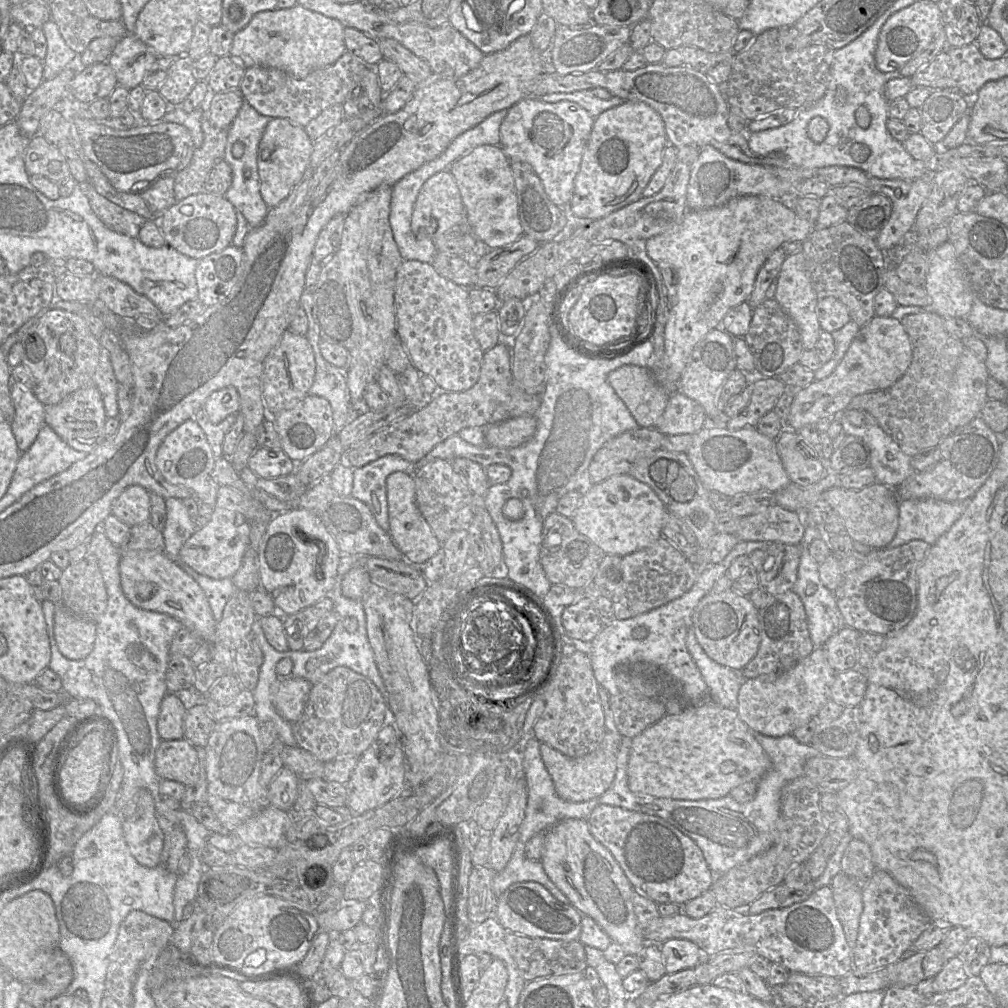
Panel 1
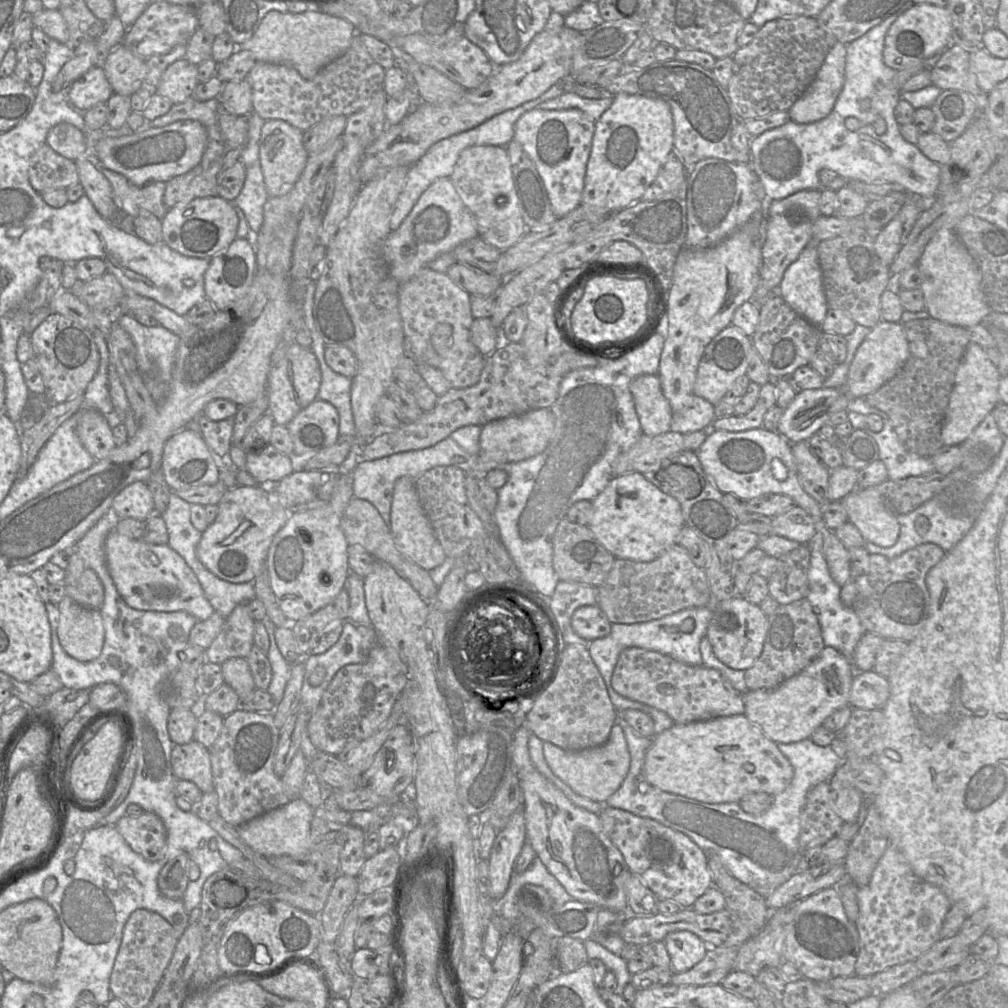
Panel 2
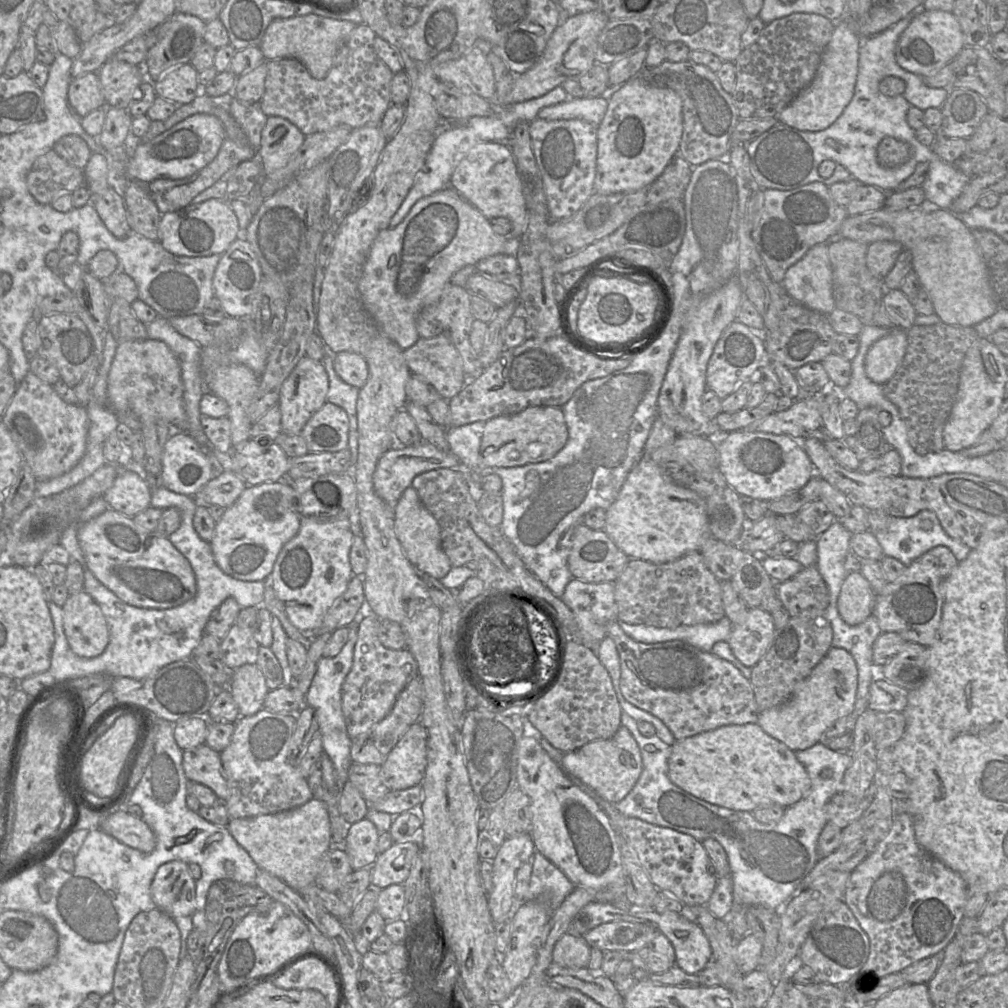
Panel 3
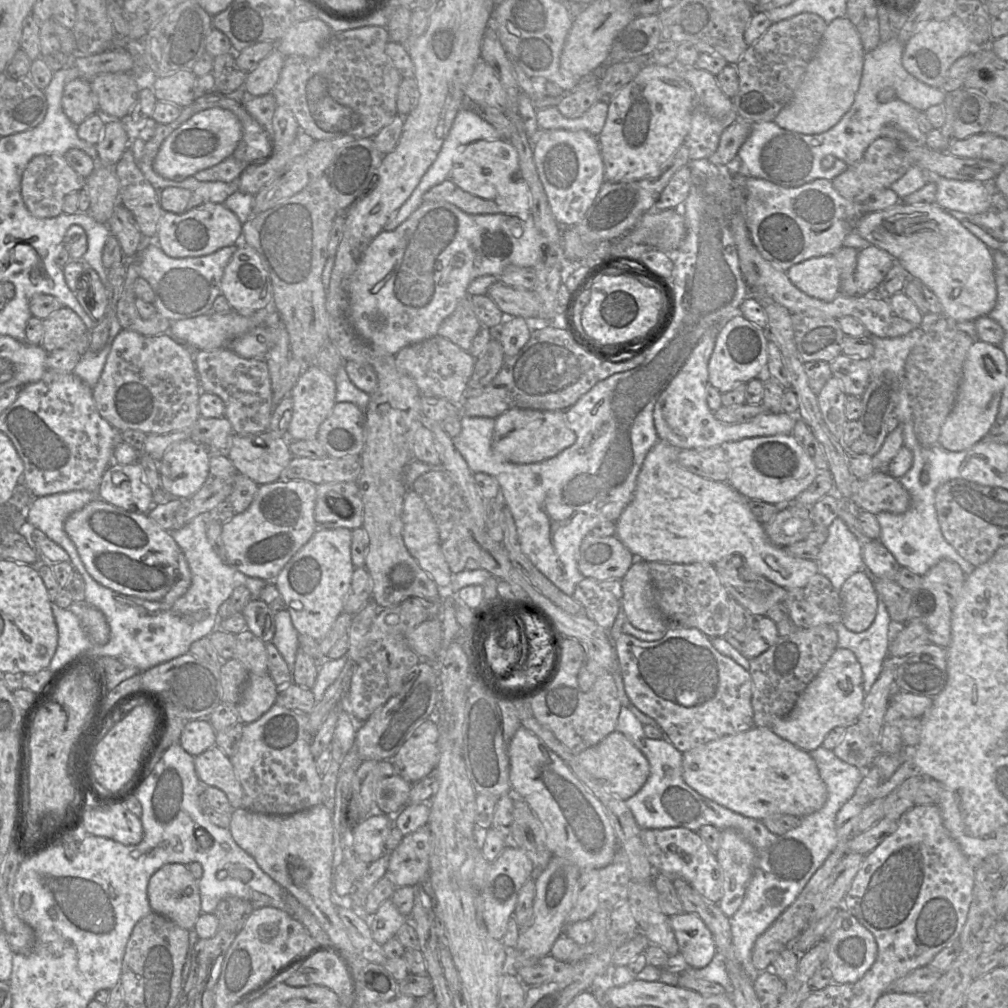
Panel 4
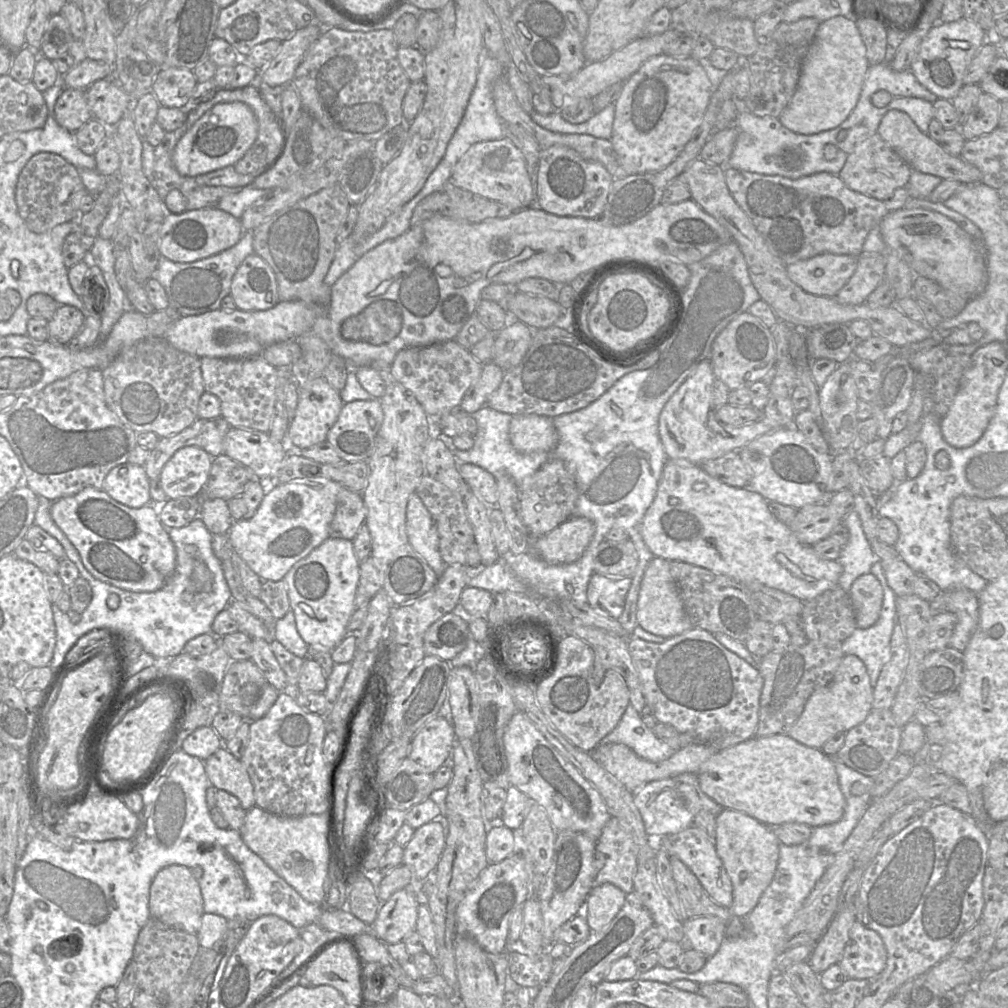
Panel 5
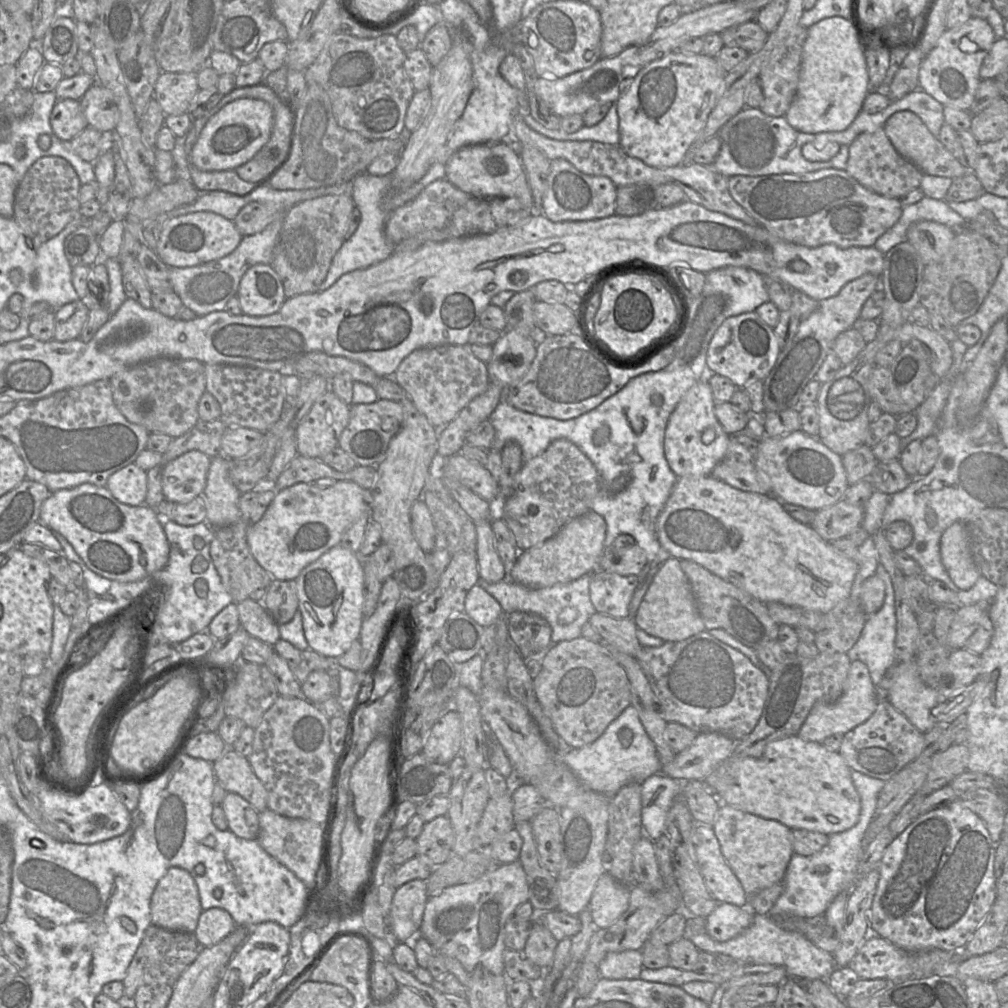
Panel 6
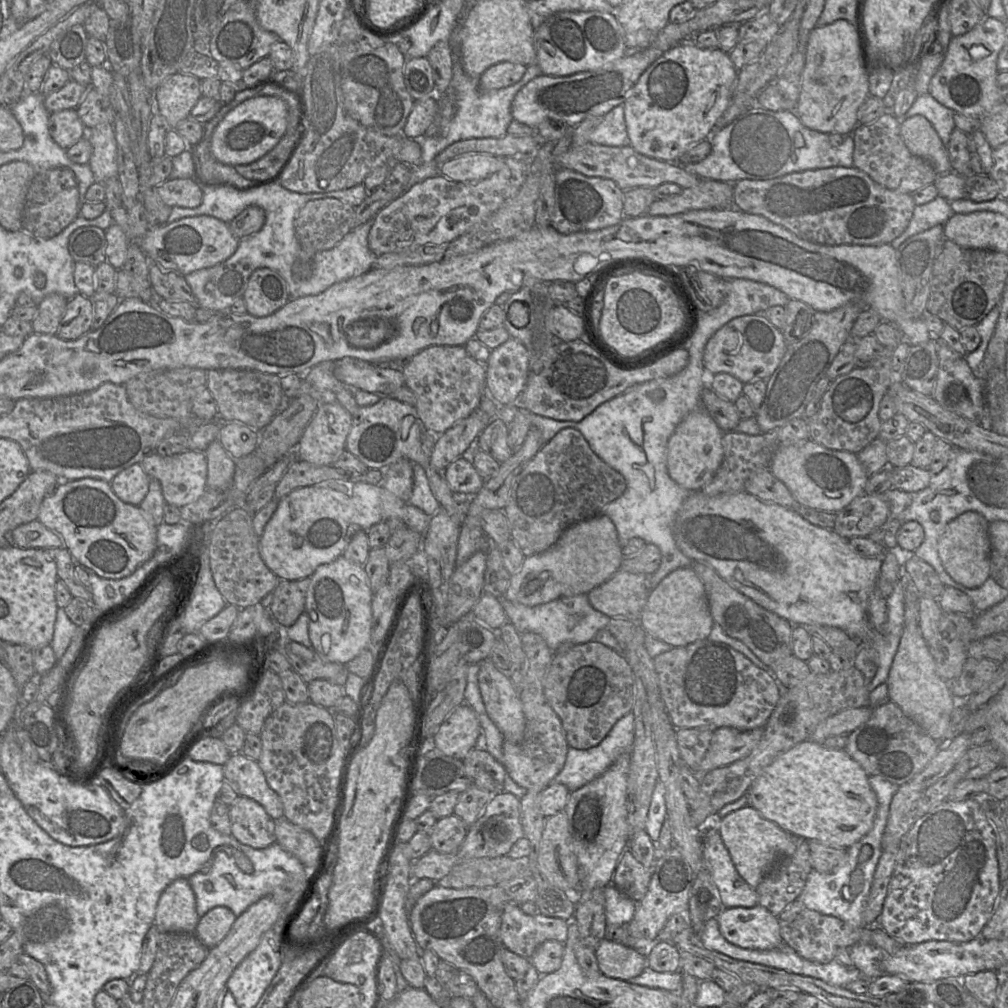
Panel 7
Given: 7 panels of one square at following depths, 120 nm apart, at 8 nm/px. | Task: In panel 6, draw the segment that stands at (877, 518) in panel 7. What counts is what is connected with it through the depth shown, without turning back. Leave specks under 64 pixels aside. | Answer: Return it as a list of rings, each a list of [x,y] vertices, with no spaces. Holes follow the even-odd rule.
[[[844,500],[816,511],[810,526],[825,541],[847,537],[860,527],[864,517],[864,506],[850,504]]]

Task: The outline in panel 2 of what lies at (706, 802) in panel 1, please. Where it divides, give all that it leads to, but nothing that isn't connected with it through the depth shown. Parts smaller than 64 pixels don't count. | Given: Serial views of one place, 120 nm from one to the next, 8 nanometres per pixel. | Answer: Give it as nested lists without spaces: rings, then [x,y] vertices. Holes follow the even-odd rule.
[[[618,712],[617,724],[623,729],[631,761],[627,776],[619,789],[605,801],[604,806],[654,819],[686,834],[707,854],[718,855],[736,879],[764,896],[770,895],[797,872],[802,853],[799,844],[800,815],[807,794],[817,784],[829,782],[843,763],[843,759],[830,745],[819,746],[810,738],[793,743],[777,743],[779,750],[793,766],[794,776],[788,787],[774,796],[772,806],[765,813],[753,815],[745,812],[738,802],[704,803],[649,786],[642,779],[642,769],[652,738],[636,733]]]

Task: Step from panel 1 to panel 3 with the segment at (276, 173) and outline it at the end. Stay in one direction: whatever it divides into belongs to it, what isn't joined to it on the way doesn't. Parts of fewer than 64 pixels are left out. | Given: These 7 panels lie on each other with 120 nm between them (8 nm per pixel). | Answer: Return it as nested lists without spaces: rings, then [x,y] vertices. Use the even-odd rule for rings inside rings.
[[[280,116],[268,117],[258,149],[264,177],[286,166],[304,139],[305,135],[289,120]]]

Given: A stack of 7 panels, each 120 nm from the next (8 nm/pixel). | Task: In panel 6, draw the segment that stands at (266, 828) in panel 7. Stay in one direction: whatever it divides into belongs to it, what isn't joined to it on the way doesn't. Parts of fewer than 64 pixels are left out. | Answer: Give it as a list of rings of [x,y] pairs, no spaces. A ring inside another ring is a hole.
[[[227,792],[221,807],[225,813],[228,830],[237,837],[257,840],[259,834],[259,812],[236,793]]]

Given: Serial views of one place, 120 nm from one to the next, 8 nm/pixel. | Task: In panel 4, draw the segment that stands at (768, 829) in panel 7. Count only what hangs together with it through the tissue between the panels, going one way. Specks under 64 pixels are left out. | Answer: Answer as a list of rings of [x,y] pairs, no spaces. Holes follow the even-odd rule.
[[[721,830],[716,857],[723,876],[723,895],[718,902],[722,912],[733,916],[741,906],[751,880],[755,848],[737,830]]]

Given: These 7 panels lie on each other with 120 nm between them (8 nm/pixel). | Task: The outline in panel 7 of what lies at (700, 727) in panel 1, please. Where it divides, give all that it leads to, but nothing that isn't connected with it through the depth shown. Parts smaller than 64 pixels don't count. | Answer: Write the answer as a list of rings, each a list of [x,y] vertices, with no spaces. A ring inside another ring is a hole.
[[[807,739],[780,754],[766,766],[747,790],[748,805],[764,818],[799,838],[847,849],[873,827],[878,801],[869,785],[868,774],[844,749],[832,749]]]

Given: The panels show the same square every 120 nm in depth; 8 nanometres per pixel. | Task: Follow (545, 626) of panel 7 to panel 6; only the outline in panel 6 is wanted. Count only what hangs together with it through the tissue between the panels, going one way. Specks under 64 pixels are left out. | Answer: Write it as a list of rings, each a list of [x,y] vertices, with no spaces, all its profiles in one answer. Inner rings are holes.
[[[585,574],[576,580],[544,588],[528,587],[514,582],[510,578],[497,583],[488,583],[480,579],[478,585],[482,586],[500,603],[505,614],[515,611],[532,612],[546,619],[552,629],[552,644],[555,644],[581,637],[582,627],[596,613],[590,599],[591,580],[592,574]]]

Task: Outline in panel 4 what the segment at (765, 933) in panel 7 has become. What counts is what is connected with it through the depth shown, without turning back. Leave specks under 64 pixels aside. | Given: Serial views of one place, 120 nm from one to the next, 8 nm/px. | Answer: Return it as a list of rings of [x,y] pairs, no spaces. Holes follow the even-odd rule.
[[[684,912],[670,916],[670,925],[678,943],[679,953],[690,968],[706,967],[716,953],[710,930],[694,913]]]

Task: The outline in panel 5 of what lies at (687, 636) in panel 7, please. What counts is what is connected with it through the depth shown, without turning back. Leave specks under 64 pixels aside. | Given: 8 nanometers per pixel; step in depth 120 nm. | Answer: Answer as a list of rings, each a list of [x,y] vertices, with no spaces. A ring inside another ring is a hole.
[[[654,557],[648,564],[639,591],[637,622],[645,631],[669,638],[693,628],[683,606],[676,581],[671,575],[670,562]]]

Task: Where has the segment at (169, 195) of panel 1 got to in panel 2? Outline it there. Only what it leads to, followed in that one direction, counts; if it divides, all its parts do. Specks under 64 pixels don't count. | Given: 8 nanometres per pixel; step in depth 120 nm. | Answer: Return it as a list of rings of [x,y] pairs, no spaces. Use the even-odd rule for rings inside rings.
[[[103,166],[99,167],[112,187],[114,203],[123,214],[134,218],[145,210],[159,219],[165,216],[169,209],[163,203],[166,182],[158,181],[146,186],[136,186],[122,174]]]

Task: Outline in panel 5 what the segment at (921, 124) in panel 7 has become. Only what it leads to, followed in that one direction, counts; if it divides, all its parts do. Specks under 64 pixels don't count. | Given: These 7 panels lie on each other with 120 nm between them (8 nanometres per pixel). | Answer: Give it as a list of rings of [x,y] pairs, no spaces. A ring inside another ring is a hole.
[[[900,110],[888,111],[882,118],[877,132],[912,170],[931,174],[943,180],[959,181],[963,185],[981,183],[982,174],[977,167],[966,162],[961,156],[947,153],[937,141],[923,133],[905,112]]]

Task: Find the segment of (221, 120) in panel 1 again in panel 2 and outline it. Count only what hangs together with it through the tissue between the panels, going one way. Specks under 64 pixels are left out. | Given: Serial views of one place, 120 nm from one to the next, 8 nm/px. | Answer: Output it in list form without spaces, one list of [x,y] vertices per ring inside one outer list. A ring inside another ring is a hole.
[[[247,78],[224,83],[217,99],[230,114],[242,116],[253,111],[252,88]]]

